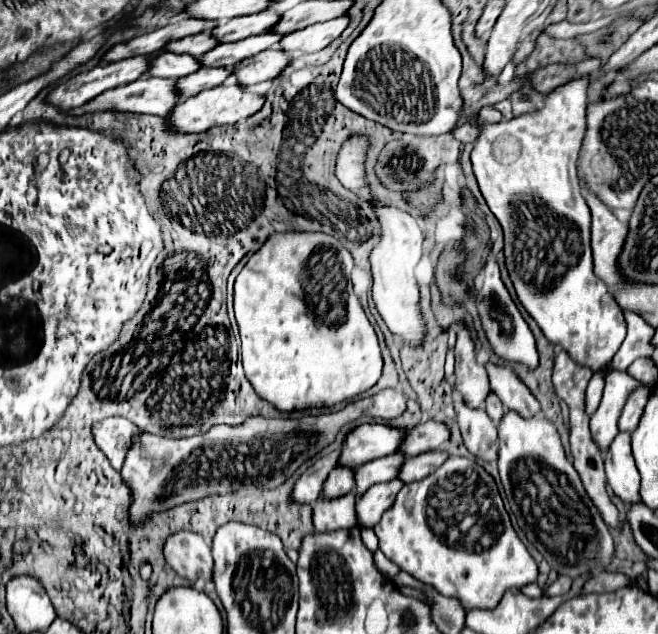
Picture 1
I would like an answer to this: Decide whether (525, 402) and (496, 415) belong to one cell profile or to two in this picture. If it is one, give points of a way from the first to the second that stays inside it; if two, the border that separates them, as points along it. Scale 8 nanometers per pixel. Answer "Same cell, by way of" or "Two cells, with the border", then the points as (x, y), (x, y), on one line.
Two cells, with the border (492, 392), (501, 400), (501, 403), (503, 404), (503, 407), (506, 410)

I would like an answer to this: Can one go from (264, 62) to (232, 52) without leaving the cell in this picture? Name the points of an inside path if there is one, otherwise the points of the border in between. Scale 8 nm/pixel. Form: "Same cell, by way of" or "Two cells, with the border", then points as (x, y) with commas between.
Two cells, with the border (233, 69), (233, 65), (243, 62), (245, 59), (251, 58), (253, 55), (258, 55), (259, 53), (266, 51), (267, 49), (277, 47)

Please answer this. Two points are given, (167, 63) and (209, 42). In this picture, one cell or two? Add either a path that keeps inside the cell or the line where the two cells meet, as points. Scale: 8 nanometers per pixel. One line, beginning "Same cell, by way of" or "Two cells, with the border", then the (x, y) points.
Two cells, with the border (161, 52), (176, 53), (177, 55), (187, 54), (195, 56), (197, 58)

